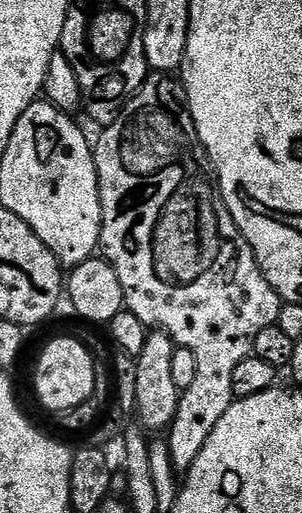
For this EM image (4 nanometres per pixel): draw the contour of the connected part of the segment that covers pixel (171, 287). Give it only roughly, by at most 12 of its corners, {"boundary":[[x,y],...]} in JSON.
{"boundary":[[182,83],[93,144],[126,311],[193,350],[185,474],[279,323]]}

